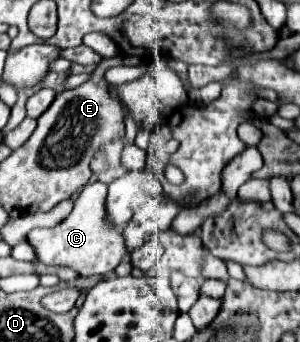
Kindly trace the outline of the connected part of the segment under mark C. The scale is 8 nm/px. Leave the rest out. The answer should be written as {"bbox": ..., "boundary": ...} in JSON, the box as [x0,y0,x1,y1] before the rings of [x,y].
{"bbox":[28,183,126,275],"boundary":[[[88,183],[74,199],[74,209],[62,223],[50,229],[30,231],[28,243],[34,247],[38,261],[44,265],[68,265],[82,275],[110,275],[118,267],[118,263],[126,257],[126,247],[122,233],[104,223],[106,191],[108,185],[104,183]]]}

